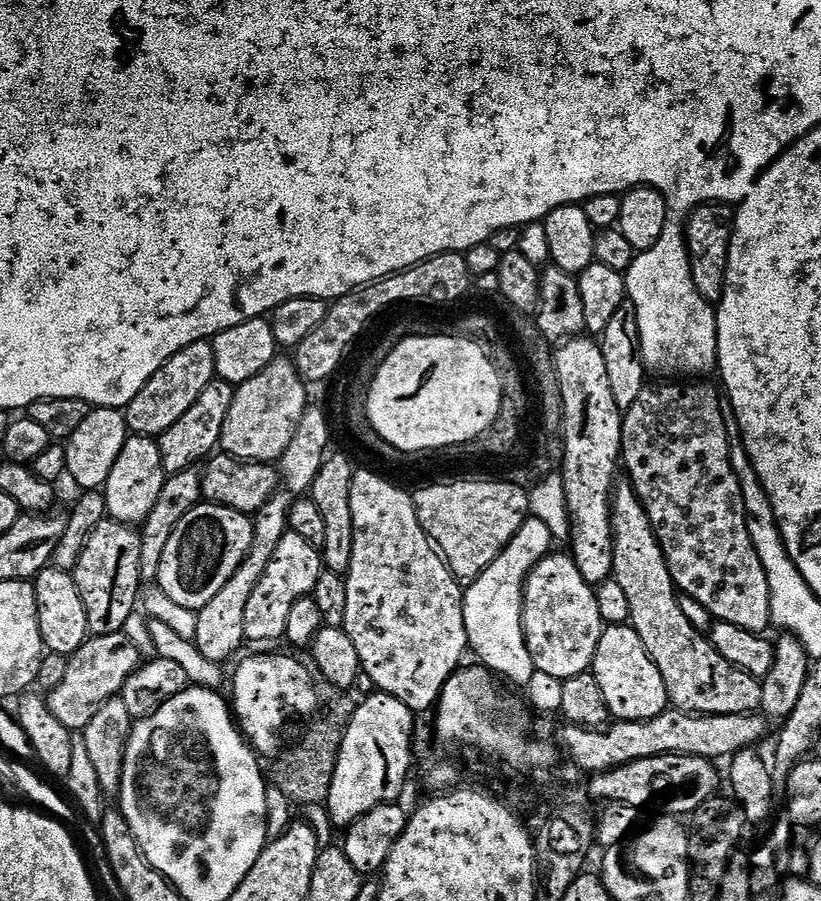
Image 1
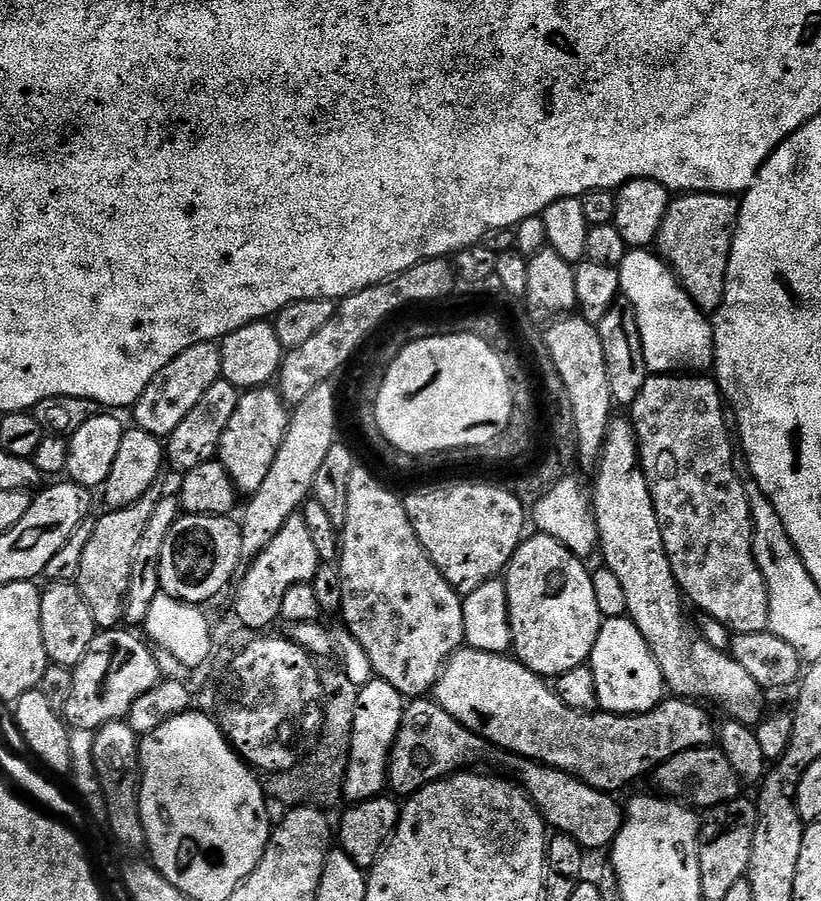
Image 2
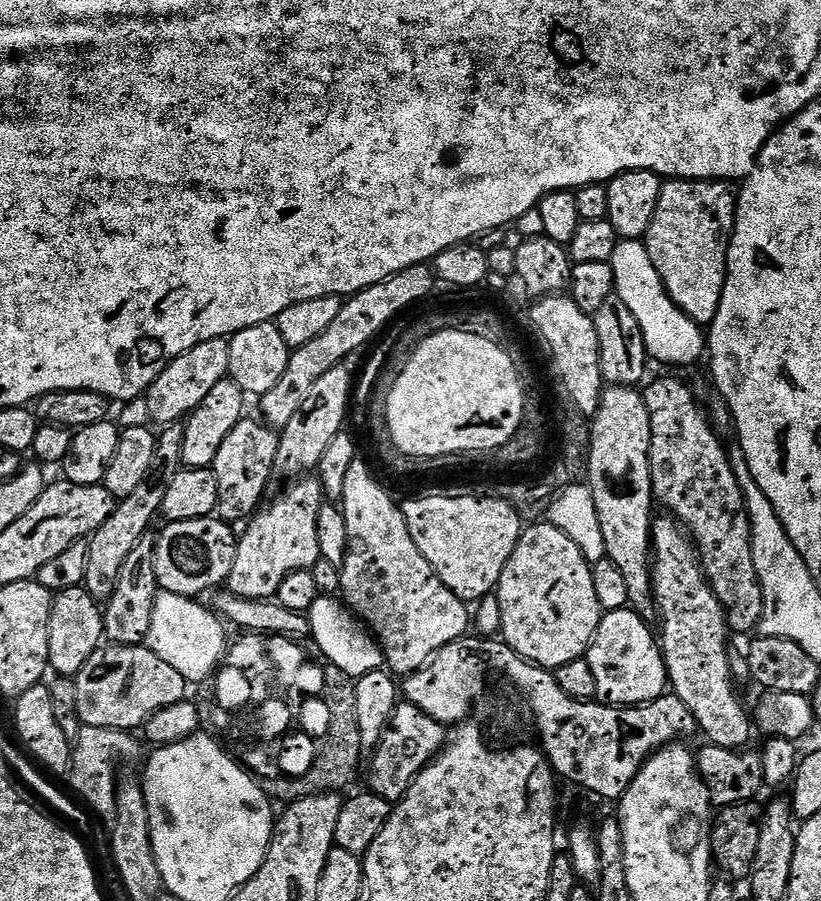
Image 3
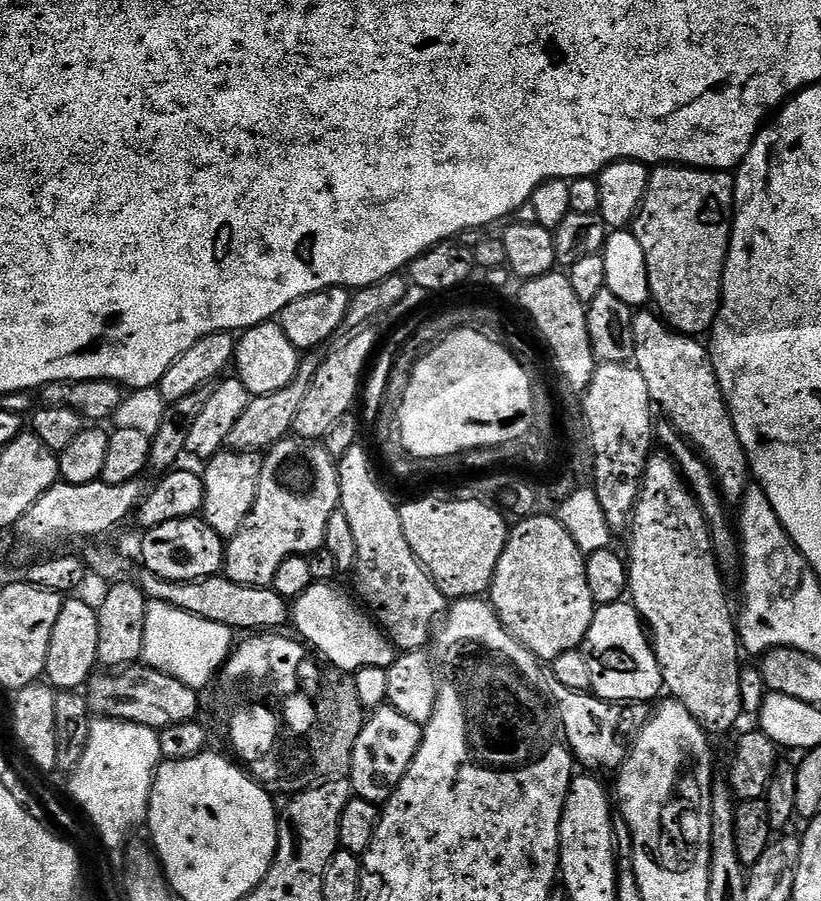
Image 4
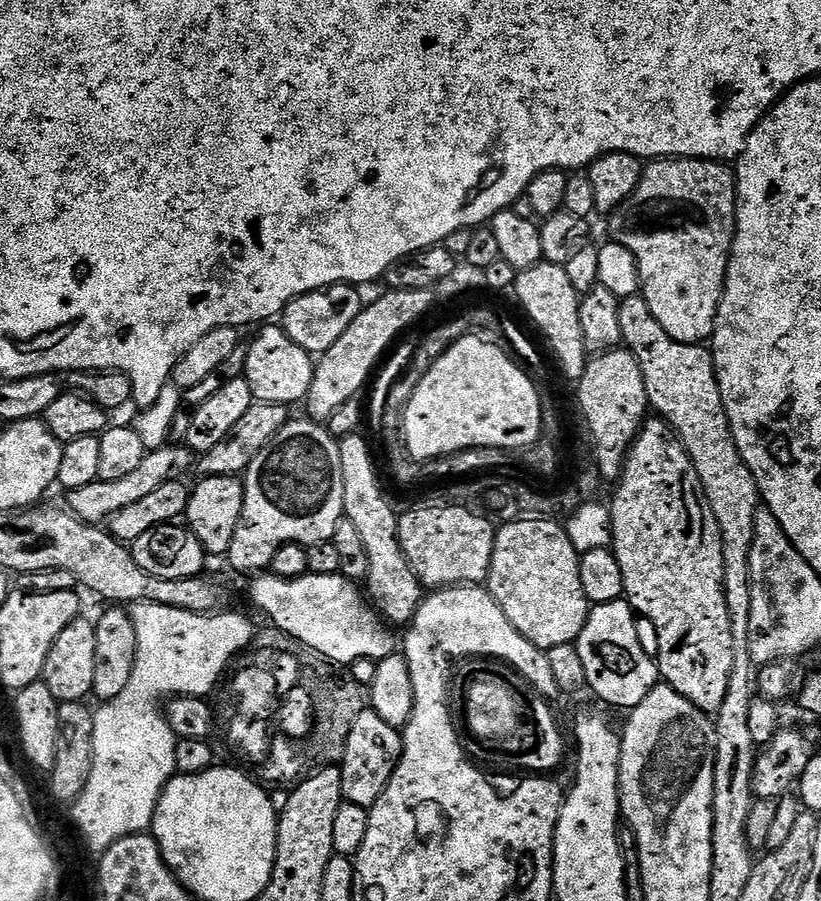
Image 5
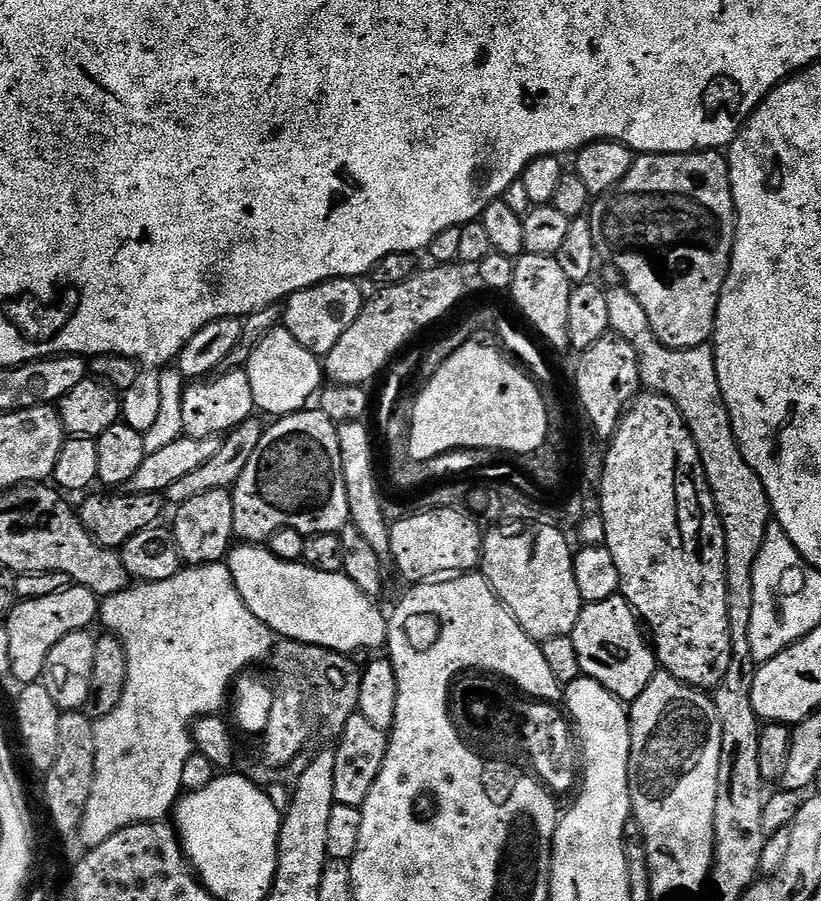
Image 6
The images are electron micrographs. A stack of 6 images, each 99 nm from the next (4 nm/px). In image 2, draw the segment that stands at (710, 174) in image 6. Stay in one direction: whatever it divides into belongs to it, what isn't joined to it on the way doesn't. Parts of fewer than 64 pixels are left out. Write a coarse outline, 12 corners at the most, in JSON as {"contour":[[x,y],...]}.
{"contour":[[677,195],[655,247],[705,314],[724,300],[740,200]]}

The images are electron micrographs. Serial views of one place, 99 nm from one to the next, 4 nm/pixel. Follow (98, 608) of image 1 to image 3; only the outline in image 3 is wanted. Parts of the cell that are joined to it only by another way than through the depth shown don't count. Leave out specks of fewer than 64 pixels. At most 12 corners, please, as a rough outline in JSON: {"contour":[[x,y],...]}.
{"contour":[[183,423],[159,429],[142,483],[88,540],[82,587],[107,602],[181,471]]}

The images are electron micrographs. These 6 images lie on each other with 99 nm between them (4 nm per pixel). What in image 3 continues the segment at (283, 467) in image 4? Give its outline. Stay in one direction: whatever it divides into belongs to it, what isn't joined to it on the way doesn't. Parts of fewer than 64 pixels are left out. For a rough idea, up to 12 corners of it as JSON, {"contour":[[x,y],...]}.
{"contour":[[300,478],[239,533],[227,591],[272,600],[320,559],[319,479]]}

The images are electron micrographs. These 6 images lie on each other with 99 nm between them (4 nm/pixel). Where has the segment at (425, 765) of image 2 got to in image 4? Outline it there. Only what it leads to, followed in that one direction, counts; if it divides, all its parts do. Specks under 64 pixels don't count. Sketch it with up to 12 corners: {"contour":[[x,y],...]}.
{"contour":[[385,702],[354,742],[353,797],[383,806],[402,782],[421,725]]}

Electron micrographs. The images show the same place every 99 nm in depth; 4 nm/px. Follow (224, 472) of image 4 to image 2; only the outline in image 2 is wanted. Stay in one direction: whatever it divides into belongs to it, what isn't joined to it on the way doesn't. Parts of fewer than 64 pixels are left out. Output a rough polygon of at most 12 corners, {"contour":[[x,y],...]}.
{"contour":[[250,388],[222,434],[218,459],[251,494],[286,438],[289,405]]}

